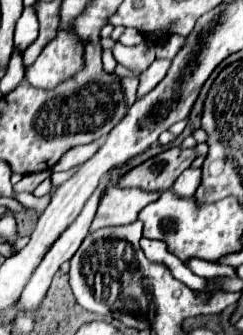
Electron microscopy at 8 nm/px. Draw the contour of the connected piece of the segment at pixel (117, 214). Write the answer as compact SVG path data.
M111 187L107 195L103 195L103 203L99 203L99 211L91 223L91 231L99 227L111 225L127 225L137 221L139 211L159 199L159 191L143 191L143 189L121 189Z

